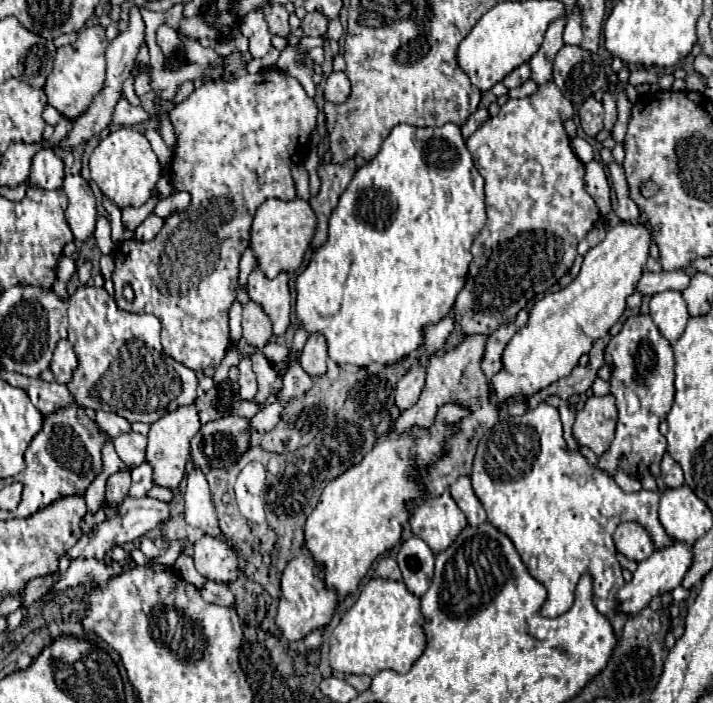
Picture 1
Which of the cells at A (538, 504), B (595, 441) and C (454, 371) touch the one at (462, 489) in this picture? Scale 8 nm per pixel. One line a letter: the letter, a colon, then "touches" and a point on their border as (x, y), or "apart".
A: touches (478, 497)
B: apart
C: touches (457, 478)

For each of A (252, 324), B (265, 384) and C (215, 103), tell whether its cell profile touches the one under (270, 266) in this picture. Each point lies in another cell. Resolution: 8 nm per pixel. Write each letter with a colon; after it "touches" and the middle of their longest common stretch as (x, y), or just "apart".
A: apart
B: apart
C: touches (257, 210)

